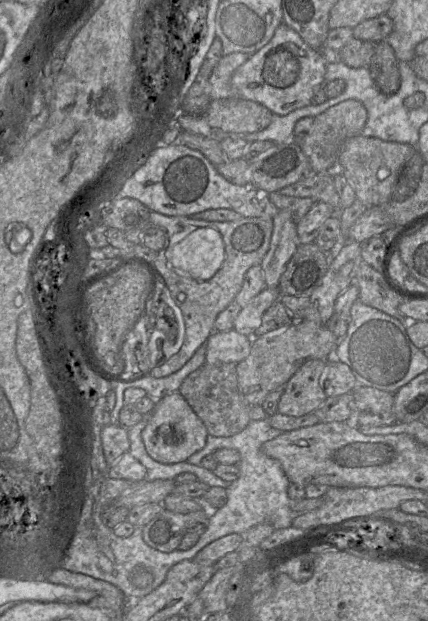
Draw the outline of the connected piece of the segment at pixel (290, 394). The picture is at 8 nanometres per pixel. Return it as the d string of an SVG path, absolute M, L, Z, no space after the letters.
M327 360L306 361L284 385L278 413L300 417L315 412L326 400L324 376Z

